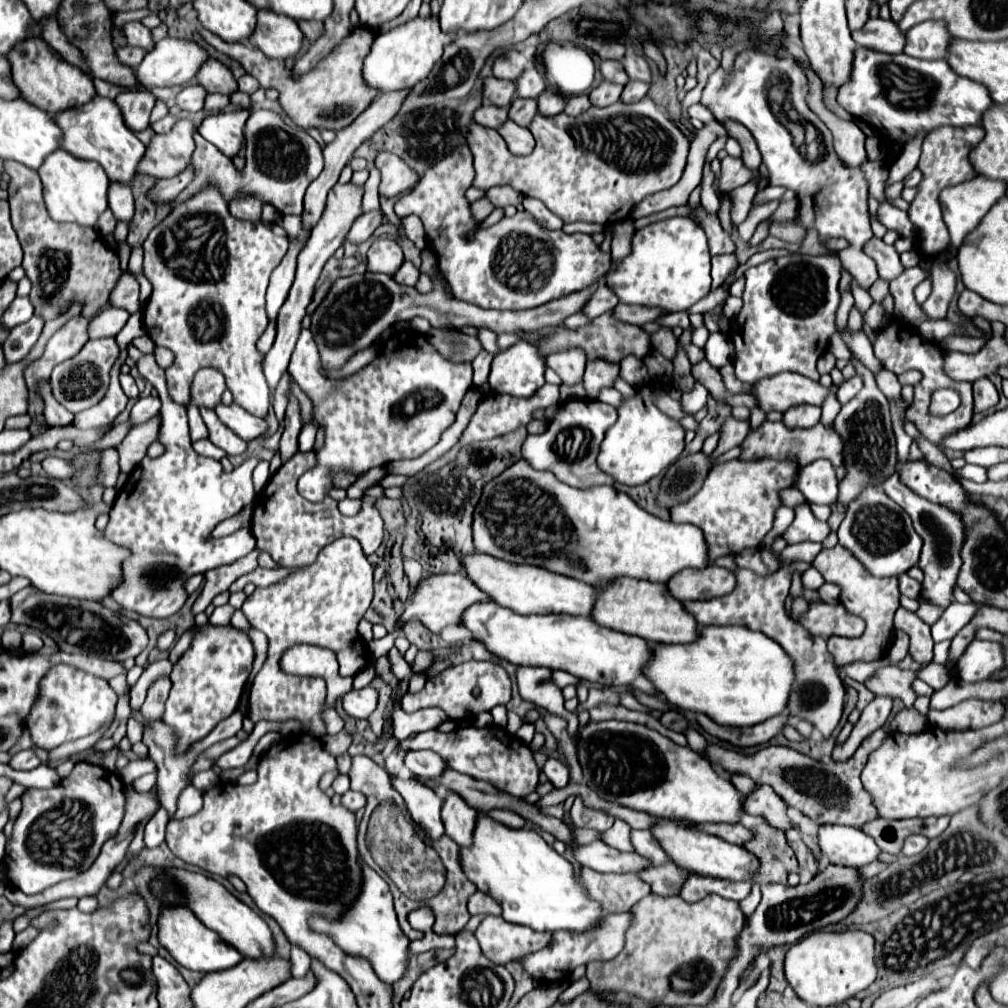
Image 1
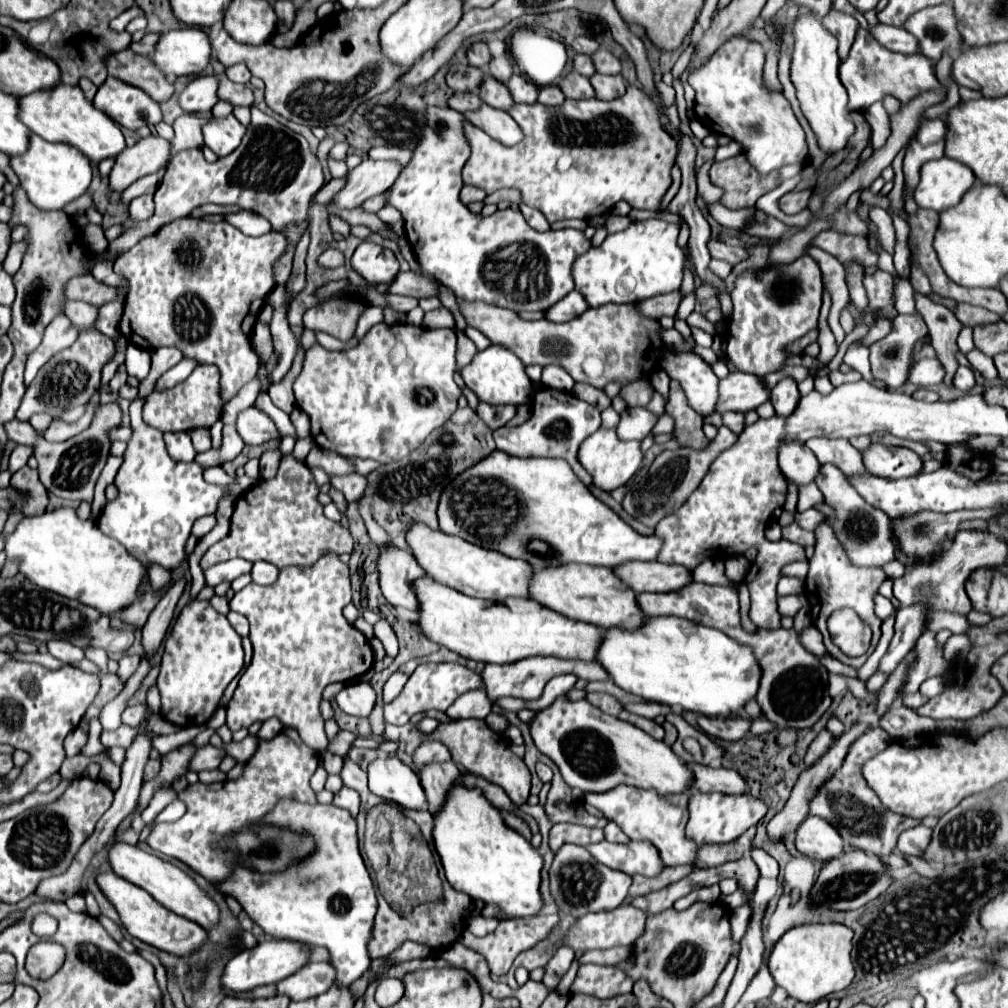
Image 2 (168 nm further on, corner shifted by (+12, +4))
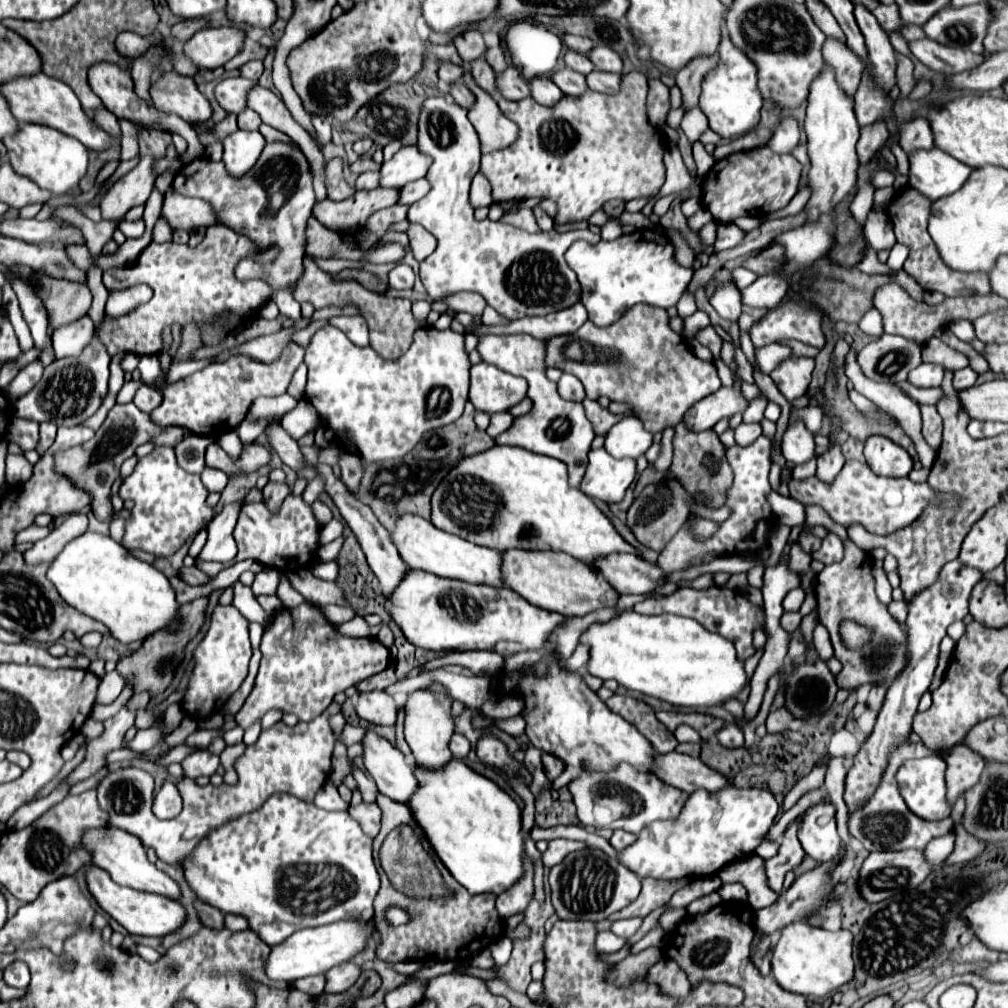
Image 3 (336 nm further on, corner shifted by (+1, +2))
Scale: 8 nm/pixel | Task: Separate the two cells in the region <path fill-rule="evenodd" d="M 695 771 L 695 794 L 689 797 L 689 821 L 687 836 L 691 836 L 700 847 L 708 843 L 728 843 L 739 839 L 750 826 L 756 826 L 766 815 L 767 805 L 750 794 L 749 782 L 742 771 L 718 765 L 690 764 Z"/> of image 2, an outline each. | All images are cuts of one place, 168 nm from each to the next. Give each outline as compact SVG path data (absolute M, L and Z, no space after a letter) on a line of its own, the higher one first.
M690 764L695 771L695 792L714 793L723 795L746 795L751 792L749 782L742 771L725 768L718 765L706 766Z
M695 792L689 797L690 816L687 824L687 836L691 836L700 847L708 843L728 843L739 839L750 826L756 826L766 815L767 805L759 798L746 795L723 795Z

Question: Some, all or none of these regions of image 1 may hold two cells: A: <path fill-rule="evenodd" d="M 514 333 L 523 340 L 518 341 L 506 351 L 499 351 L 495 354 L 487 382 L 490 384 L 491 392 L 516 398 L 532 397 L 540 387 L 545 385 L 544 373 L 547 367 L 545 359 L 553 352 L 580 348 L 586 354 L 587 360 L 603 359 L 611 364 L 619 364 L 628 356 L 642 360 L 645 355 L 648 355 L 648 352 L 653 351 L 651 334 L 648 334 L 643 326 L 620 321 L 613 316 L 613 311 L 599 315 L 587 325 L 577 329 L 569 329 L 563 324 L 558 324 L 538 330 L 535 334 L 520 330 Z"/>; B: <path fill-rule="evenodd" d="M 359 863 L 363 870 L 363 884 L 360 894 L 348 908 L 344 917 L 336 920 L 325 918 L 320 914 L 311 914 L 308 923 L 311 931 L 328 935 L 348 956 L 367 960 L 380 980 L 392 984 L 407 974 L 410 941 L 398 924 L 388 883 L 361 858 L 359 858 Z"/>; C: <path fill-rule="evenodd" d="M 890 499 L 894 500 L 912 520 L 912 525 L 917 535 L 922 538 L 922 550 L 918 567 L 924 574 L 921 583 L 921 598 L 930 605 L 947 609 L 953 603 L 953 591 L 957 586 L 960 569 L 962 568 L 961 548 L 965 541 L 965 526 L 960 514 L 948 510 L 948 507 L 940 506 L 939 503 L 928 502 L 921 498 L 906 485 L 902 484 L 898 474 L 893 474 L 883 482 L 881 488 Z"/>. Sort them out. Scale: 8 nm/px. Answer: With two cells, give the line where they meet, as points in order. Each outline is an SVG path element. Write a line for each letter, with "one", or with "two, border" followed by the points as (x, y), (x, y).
A: two, border (523, 340), (533, 344), (544, 360)
B: one
C: one

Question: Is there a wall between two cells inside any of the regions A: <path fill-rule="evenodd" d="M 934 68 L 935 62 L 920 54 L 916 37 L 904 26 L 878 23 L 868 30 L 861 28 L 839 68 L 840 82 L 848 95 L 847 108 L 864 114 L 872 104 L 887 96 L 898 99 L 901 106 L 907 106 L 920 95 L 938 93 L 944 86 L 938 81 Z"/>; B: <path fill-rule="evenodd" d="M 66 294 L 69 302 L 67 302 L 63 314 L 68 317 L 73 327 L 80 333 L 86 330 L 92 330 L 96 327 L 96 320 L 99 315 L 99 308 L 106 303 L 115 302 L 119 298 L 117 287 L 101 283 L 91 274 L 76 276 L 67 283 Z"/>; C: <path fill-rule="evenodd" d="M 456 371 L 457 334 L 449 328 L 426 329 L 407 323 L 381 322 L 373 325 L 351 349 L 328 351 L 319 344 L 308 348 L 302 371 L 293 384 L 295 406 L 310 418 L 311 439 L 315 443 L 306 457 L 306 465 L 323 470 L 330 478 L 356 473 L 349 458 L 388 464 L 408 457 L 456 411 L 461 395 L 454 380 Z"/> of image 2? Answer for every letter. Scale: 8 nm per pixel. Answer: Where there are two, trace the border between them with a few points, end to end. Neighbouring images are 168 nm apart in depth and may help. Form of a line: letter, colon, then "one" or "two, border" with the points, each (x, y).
A: two, border (868, 30), (868, 33), (881, 46), (896, 52), (919, 52)
B: two, border (69, 300), (83, 300), (94, 304), (98, 308)
C: two, border (315, 445), (317, 444), (327, 450), (333, 450), (348, 458)

